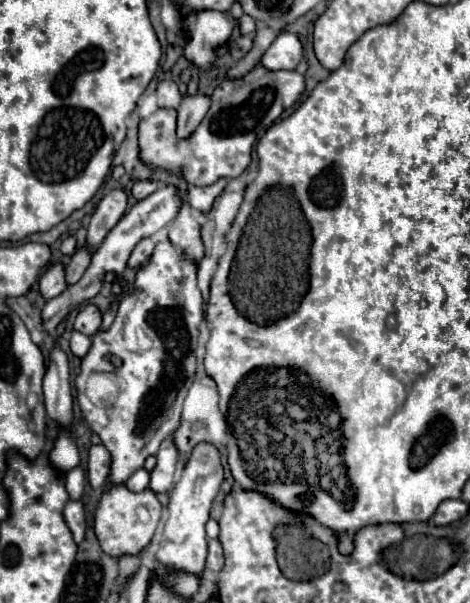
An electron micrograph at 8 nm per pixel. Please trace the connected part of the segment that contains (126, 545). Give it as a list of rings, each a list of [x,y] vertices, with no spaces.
[[[114,486],[108,490],[108,494],[102,494],[98,510],[96,510],[96,538],[102,546],[102,550],[110,556],[138,556],[152,536],[156,534],[156,528],[162,520],[162,504],[158,502],[156,494],[152,490],[142,492],[130,492],[126,486]]]

